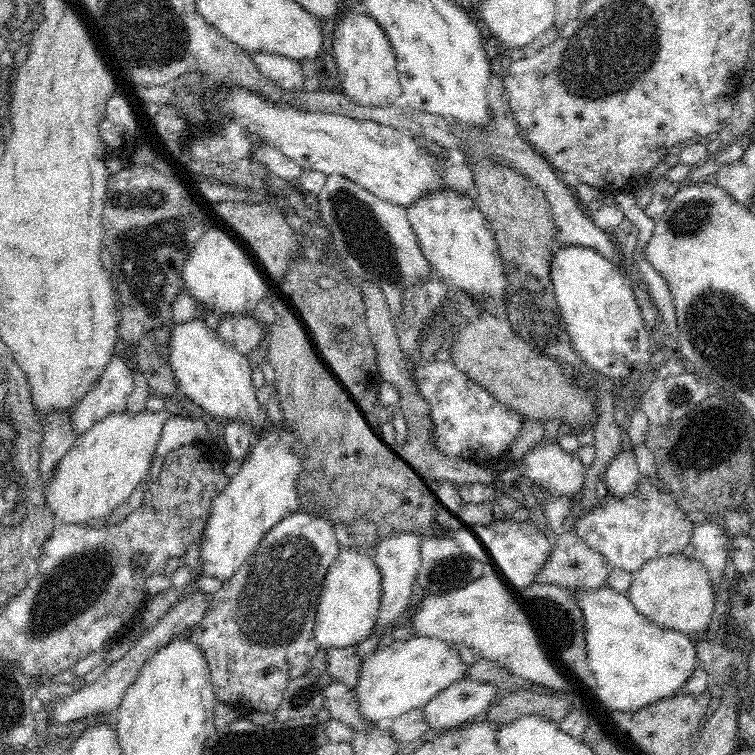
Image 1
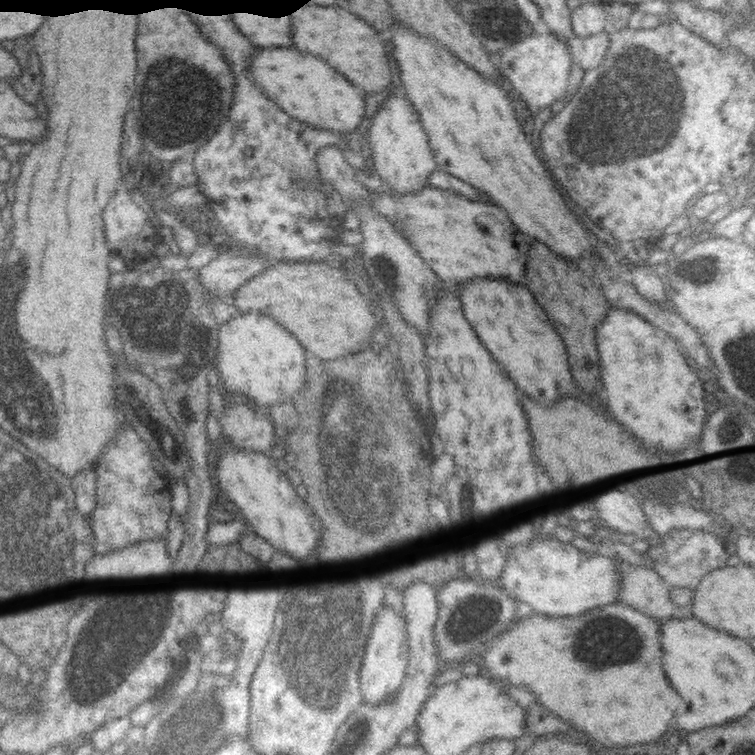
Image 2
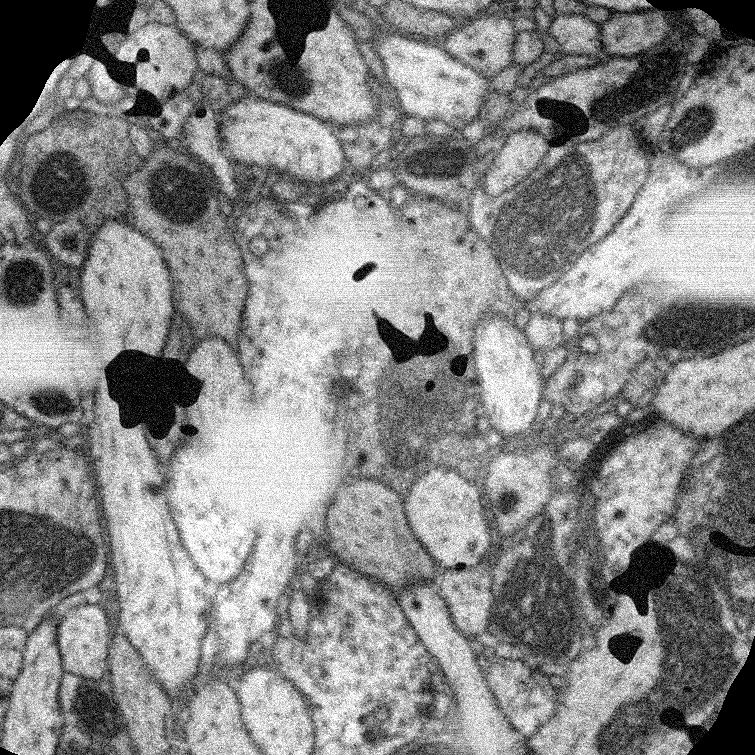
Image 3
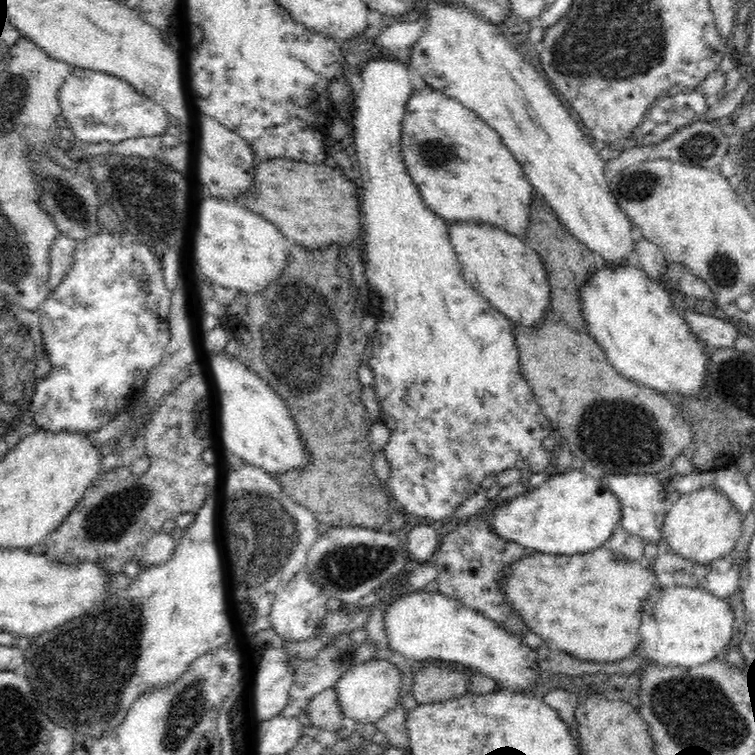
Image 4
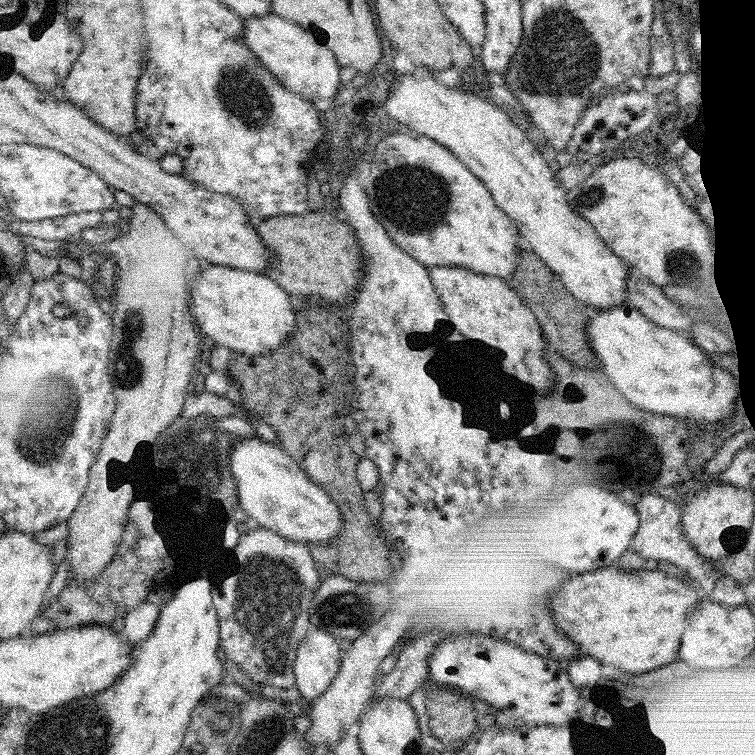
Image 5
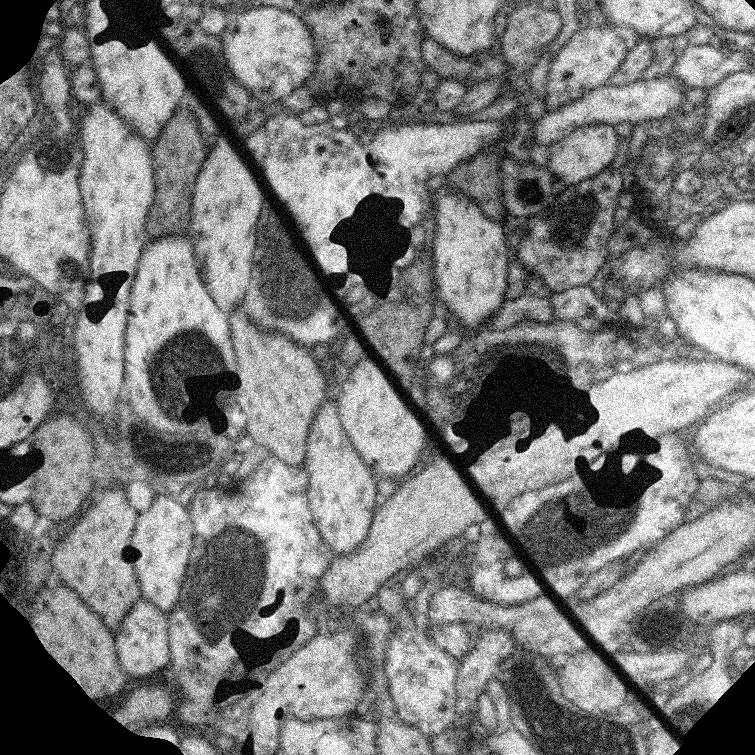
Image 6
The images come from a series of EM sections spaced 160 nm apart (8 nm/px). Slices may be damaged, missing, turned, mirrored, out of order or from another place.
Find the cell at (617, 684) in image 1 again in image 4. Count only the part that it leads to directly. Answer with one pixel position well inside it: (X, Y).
(684, 627)

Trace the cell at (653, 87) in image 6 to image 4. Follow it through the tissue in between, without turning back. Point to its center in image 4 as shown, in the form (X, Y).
(447, 370)

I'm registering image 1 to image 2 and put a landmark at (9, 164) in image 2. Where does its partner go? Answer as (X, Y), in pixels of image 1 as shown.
(9, 63)

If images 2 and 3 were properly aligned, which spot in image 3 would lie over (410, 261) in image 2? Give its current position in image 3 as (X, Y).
(288, 539)

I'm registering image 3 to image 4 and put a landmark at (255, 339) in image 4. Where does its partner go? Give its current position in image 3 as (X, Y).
(454, 409)

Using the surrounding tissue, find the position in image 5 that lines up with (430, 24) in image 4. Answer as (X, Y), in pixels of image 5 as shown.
(381, 62)

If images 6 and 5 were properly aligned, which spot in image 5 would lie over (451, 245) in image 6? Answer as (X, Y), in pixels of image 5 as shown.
(340, 515)

